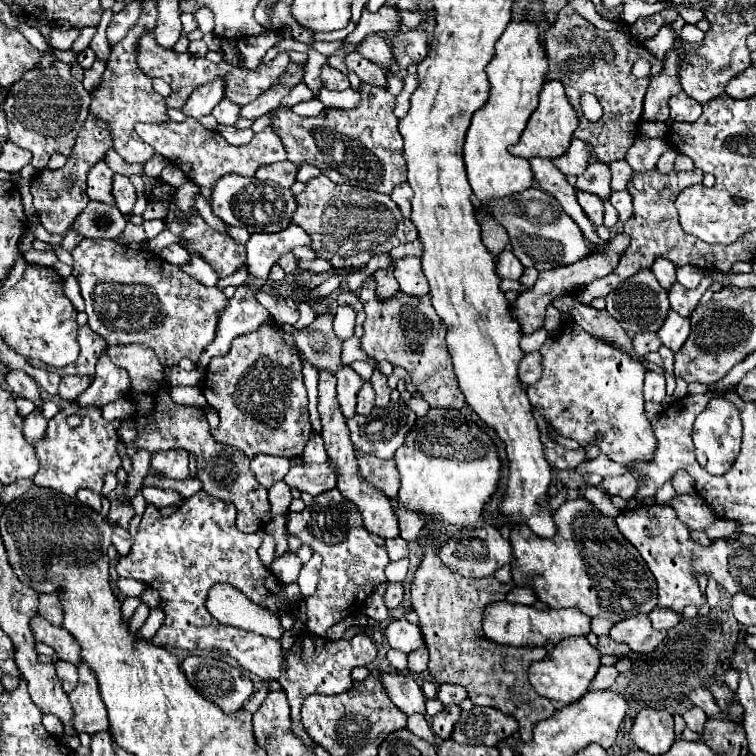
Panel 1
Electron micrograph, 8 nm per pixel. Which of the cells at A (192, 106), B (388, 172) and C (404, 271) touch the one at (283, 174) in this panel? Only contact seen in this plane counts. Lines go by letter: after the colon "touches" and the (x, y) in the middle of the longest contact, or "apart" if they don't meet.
A: apart
B: touches (292, 163)
C: apart

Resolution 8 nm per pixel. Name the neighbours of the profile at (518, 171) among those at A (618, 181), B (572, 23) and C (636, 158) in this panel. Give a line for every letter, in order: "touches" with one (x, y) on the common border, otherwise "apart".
A: apart
B: touches (546, 58)
C: apart

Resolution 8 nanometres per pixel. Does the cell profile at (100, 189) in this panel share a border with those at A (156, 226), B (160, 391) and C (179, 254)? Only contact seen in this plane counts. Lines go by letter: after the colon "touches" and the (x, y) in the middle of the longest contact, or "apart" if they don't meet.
A: apart
B: apart
C: apart

